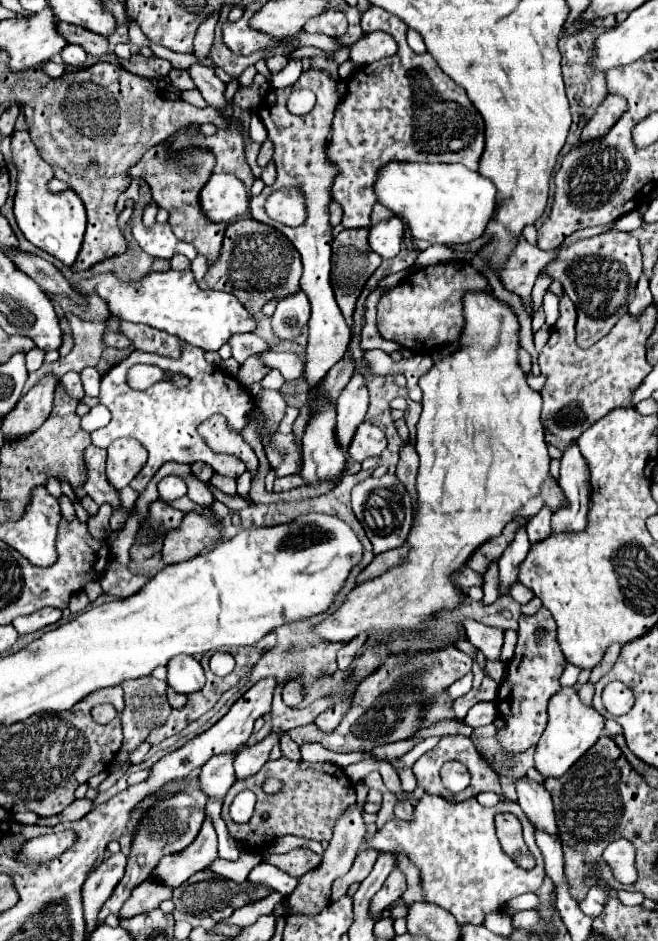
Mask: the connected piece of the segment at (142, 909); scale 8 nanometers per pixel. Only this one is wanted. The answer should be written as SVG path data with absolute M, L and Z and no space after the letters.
M146 879L132 891L132 897L124 903L120 917L134 917L138 913L148 913L170 897L172 889L168 885L162 885L158 879Z

